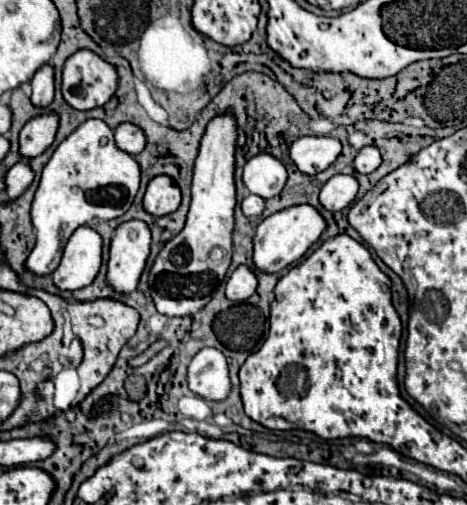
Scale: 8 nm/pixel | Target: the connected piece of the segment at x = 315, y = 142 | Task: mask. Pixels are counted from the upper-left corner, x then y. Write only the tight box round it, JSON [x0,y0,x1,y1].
[289,136,341,176]

